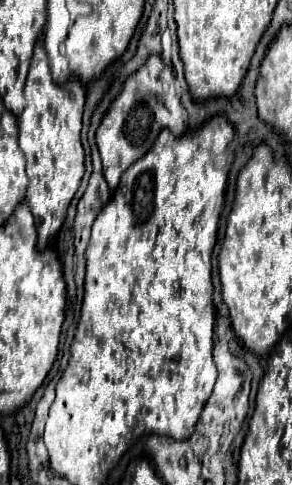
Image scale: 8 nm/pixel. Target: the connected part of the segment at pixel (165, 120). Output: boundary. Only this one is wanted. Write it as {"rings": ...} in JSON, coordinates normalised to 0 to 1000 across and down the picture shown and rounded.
{"rings":[[[517,111],[497,132],[428,165],[414,194],[380,210],[325,276],[353,359],[380,392],[401,388],[414,359],[524,301],[558,264],[579,264],[599,280],[620,280],[634,272],[634,223],[620,219],[592,136],[572,132],[551,111]]]}

